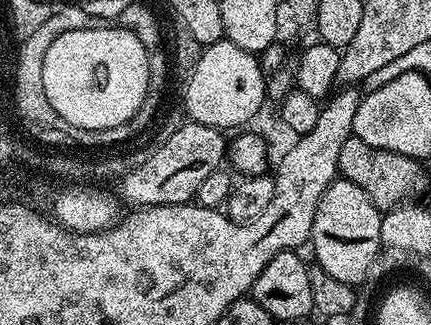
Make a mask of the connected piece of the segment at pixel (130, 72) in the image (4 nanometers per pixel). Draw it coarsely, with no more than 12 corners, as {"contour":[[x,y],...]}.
{"contour":[[67,31],[47,47],[43,91],[69,125],[137,114],[150,50],[131,31]]}

